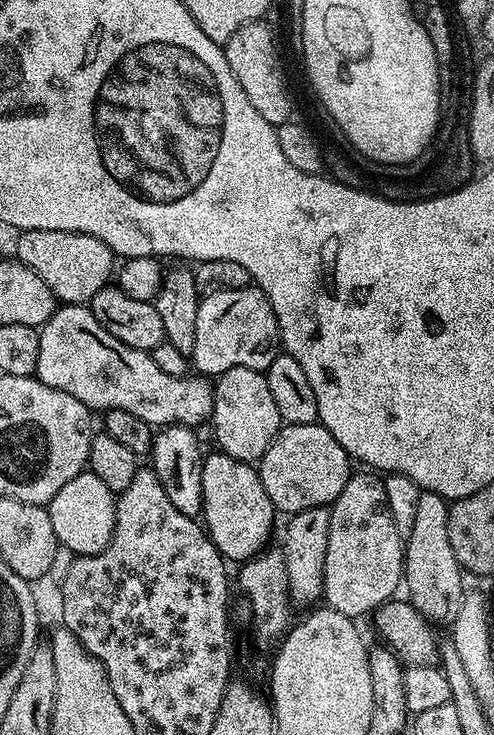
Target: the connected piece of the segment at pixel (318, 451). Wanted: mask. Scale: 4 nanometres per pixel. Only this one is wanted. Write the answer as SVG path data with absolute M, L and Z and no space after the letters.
M319 422L284 424L280 433L270 442L266 454L258 461L262 486L266 486L266 494L270 494L270 502L280 514L331 506L338 498L338 494L342 494L342 486L346 486L349 476L353 475L354 468L351 466L353 467L346 450L342 450L342 446L338 446L334 434L330 434L330 430L326 430L324 425Z

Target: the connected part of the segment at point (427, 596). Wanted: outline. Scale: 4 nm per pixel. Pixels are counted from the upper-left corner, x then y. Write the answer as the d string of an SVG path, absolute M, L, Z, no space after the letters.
M421 491L418 510L414 518L414 530L404 540L403 587L408 588L407 599L424 615L425 621L433 625L451 626L458 618L458 606L462 606L466 595L465 573L458 558L454 558L454 546L450 546L448 533L449 501L436 492Z

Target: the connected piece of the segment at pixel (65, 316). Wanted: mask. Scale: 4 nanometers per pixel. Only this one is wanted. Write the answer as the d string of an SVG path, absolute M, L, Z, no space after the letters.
M82 304L57 307L39 333L36 379L54 390L62 390L62 394L70 394L70 398L78 398L90 410L126 410L153 426L197 426L211 417L211 399L196 392L196 388L206 384L205 377L165 374L152 355L134 350L126 342L118 342L110 330L102 330L91 307Z

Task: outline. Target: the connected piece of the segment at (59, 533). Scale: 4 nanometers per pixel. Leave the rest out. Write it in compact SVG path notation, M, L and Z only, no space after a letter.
M85 470L70 478L58 494L46 505L50 514L50 526L54 526L54 534L59 547L69 548L76 556L93 556L102 550L110 542L114 534L114 522L116 521L116 496L90 470Z

